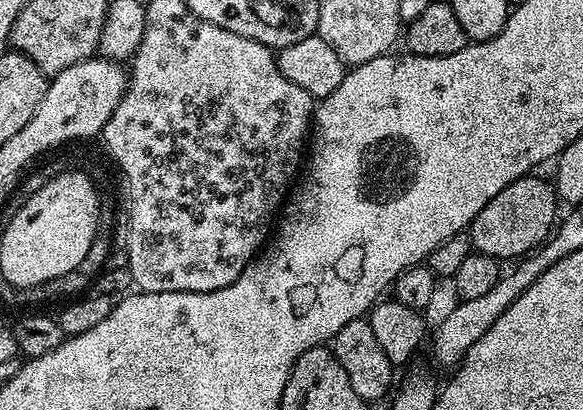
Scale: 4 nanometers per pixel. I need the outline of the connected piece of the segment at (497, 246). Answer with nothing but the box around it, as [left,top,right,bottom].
[470,176,560,260]

